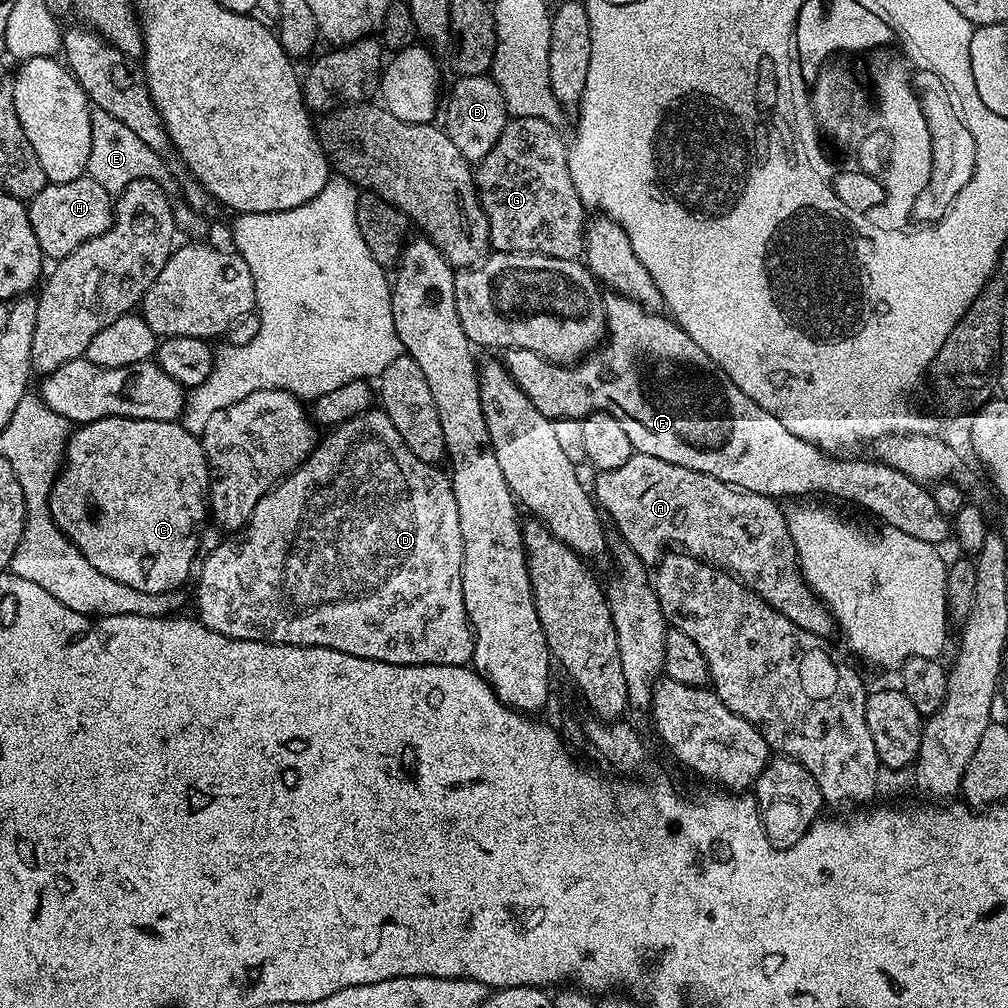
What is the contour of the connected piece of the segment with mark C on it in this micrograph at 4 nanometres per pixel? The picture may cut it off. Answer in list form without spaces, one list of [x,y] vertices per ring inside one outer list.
[[[111,416],[111,417],[110,417],[110,418],[102,418],[102,419],[101,419],[101,420],[99,420],[99,421],[98,421],[98,422],[90,422],[90,423],[89,423],[89,424],[81,424],[81,425],[79,425],[79,427],[77,427],[77,428],[76,428],[76,429],[75,429],[75,431],[73,431],[73,432],[72,432],[72,433],[71,433],[71,435],[69,435],[69,438],[68,438],[68,447],[67,447],[67,449],[66,449],[66,459],[65,459],[65,461],[64,461],[64,463],[63,463],[63,465],[62,465],[62,467],[61,467],[61,470],[60,470],[60,475],[59,475],[59,476],[57,476],[57,477],[56,477],[56,481],[55,481],[55,482],[54,482],[54,486],[53,486],[53,487],[52,487],[52,493],[51,493],[51,494],[50,494],[50,498],[49,498],[49,499],[48,499],[48,516],[49,516],[49,517],[50,517],[50,520],[53,520],[53,522],[54,522],[54,523],[56,523],[56,524],[53,524],[53,525],[55,525],[55,527],[56,527],[56,528],[57,528],[57,529],[58,529],[58,530],[59,530],[59,531],[60,531],[60,532],[61,532],[61,533],[62,533],[62,534],[66,534],[66,535],[67,535],[67,536],[68,536],[68,537],[69,537],[69,538],[70,538],[70,542],[74,542],[74,546],[78,546],[78,550],[82,550],[82,554],[86,554],[86,562],[90,562],[90,566],[94,566],[94,570],[98,570],[98,571],[99,571],[99,572],[101,572],[101,573],[102,573],[102,574],[106,574],[106,578],[114,578],[114,582],[118,582],[118,583],[119,583],[119,584],[121,584],[121,585],[122,585],[122,586],[130,586],[130,587],[131,587],[131,588],[133,588],[133,589],[134,589],[134,590],[142,590],[142,591],[143,591],[143,592],[145,592],[145,593],[146,593],[146,594],[167,594],[167,593],[170,593],[170,592],[174,592],[174,591],[177,591],[177,589],[179,589],[179,588],[180,588],[180,587],[181,587],[181,586],[184,586],[184,585],[180,585],[180,584],[184,584],[184,583],[186,583],[186,582],[187,582],[187,580],[188,580],[188,575],[190,575],[190,576],[189,576],[189,580],[190,580],[190,577],[191,577],[191,576],[192,576],[192,575],[193,575],[193,572],[194,572],[194,564],[193,564],[193,568],[192,568],[192,559],[194,559],[194,558],[195,558],[195,556],[196,556],[196,547],[198,547],[198,546],[199,546],[199,544],[200,544],[200,527],[202,527],[202,526],[203,526],[203,524],[204,524],[204,516],[205,516],[205,520],[206,520],[206,513],[207,513],[207,512],[208,512],[208,511],[209,511],[209,506],[208,506],[208,463],[207,463],[207,462],[206,462],[206,454],[205,454],[205,453],[204,453],[204,445],[203,445],[203,443],[201,443],[201,441],[200,441],[200,440],[199,440],[199,439],[198,439],[198,436],[197,436],[197,433],[195,433],[195,432],[187,432],[187,430],[186,430],[186,429],[185,429],[185,428],[184,428],[184,426],[183,426],[183,423],[180,423],[180,422],[169,422],[169,421],[166,421],[166,420],[131,420],[131,419],[130,419],[130,418],[122,418],[122,417],[121,417],[121,416]]]

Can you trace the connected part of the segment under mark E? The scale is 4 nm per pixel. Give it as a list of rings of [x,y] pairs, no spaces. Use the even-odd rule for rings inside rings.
[[[99,110],[93,111],[90,122],[90,162],[88,163],[87,175],[98,182],[110,193],[119,194],[124,191],[130,182],[135,180],[153,180],[158,182],[161,188],[171,189],[172,176],[164,165],[163,155],[160,152],[150,150],[130,126],[122,126],[114,114],[106,114]]]

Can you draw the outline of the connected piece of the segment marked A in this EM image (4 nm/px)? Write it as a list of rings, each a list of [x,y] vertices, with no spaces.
[[[641,452],[633,454],[630,462],[618,466],[618,470],[597,473],[595,478],[592,490],[596,502],[607,517],[609,514],[616,523],[616,528],[624,539],[621,541],[634,554],[638,554],[645,566],[655,565],[675,546],[703,563],[714,564],[717,568],[732,573],[745,588],[749,588],[754,595],[761,596],[771,608],[778,610],[778,614],[790,618],[790,622],[816,636],[831,637],[831,632],[834,632],[832,612],[804,581],[794,542],[790,538],[788,517],[785,509],[780,509],[773,497],[735,488],[726,482],[718,482],[718,478],[710,478],[710,474],[686,470],[686,466],[674,466],[670,462],[662,462],[662,458],[650,458],[650,454]]]

